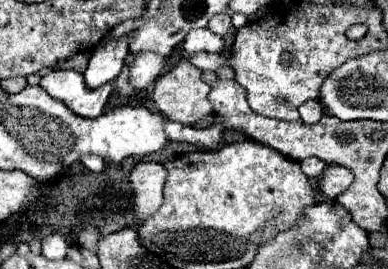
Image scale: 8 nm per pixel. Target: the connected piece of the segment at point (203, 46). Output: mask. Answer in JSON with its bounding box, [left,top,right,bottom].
[182,29,224,55]

